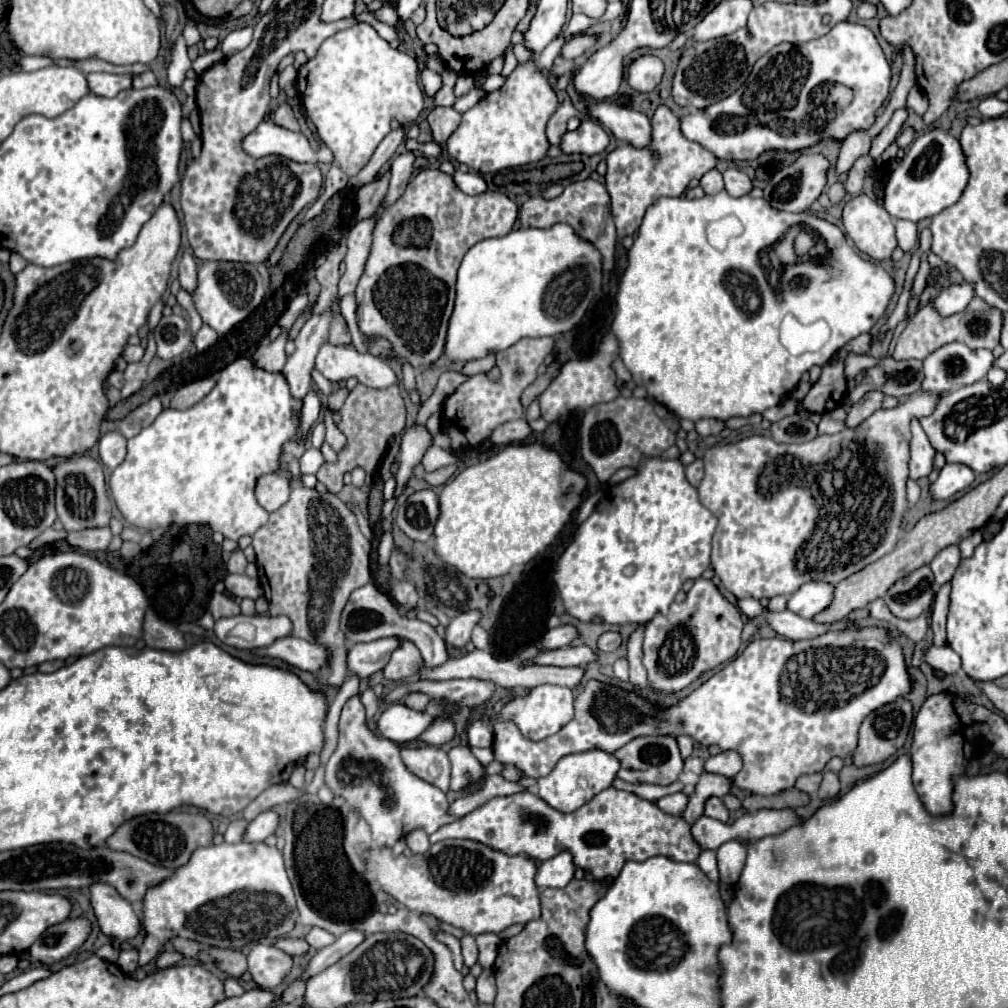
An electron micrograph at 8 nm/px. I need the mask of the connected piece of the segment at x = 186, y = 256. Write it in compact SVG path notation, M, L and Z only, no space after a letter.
M187 250L181 254L181 262L179 262L179 282L187 292L193 292L195 282L197 282L197 264L193 254L189 254Z

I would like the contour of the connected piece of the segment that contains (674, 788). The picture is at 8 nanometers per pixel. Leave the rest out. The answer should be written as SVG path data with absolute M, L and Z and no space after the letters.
M616 778L613 782L613 787L618 790L625 790L637 794L637 796L649 800L657 801L659 798L680 792L683 790L683 785L678 782L674 782L669 786L659 786L653 784L631 784Z

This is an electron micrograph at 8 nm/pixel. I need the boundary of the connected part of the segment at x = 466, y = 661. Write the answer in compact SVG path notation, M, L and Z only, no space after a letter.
M473 650L461 658L449 658L445 664L441 666L433 666L427 668L425 664L419 668L419 678L425 680L453 680L453 678L477 678L477 680L485 680L485 682L493 682L497 686L505 686L505 688L535 688L539 684L559 684L559 686L567 686L567 688L577 688L581 686L581 680L585 676L583 668L557 668L557 666L539 666L539 664L517 664L511 660L497 660L491 652L487 650Z

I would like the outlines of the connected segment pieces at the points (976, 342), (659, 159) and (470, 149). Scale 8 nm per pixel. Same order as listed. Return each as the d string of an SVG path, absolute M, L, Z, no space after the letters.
M977 296L969 302L965 312L957 312L953 316L941 316L933 308L933 300L931 300L929 304L919 308L915 316L909 318L905 330L901 332L901 336L895 344L893 358L895 360L911 360L911 358L923 360L923 358L927 358L927 354L931 354L933 350L937 350L939 346L949 344L949 342L963 342L969 348L993 350L1001 338L1001 320L1003 320L1003 312L985 304L985 300L981 300Z
M659 106L657 108L657 112L651 118L651 124L653 124L653 142L651 142L649 148L639 150L639 148L633 148L633 146L625 144L625 146L617 146L607 156L607 176L605 176L607 184L605 186L607 186L607 192L611 196L611 214L613 214L619 238L633 236L639 230L647 206L651 206L657 198L661 198L661 196L681 196L685 192L687 184L693 178L701 178L705 172L713 170L715 162L717 162L717 158L709 150L705 150L697 142L689 142L681 134L681 130L679 130L679 118L667 106Z
M527 62L523 66L517 66L509 74L503 88L489 92L463 114L459 128L447 140L447 154L455 162L467 164L471 170L477 170L481 174L539 162L545 158L549 146L545 124L555 110L557 96L547 78L535 68L535 64Z

